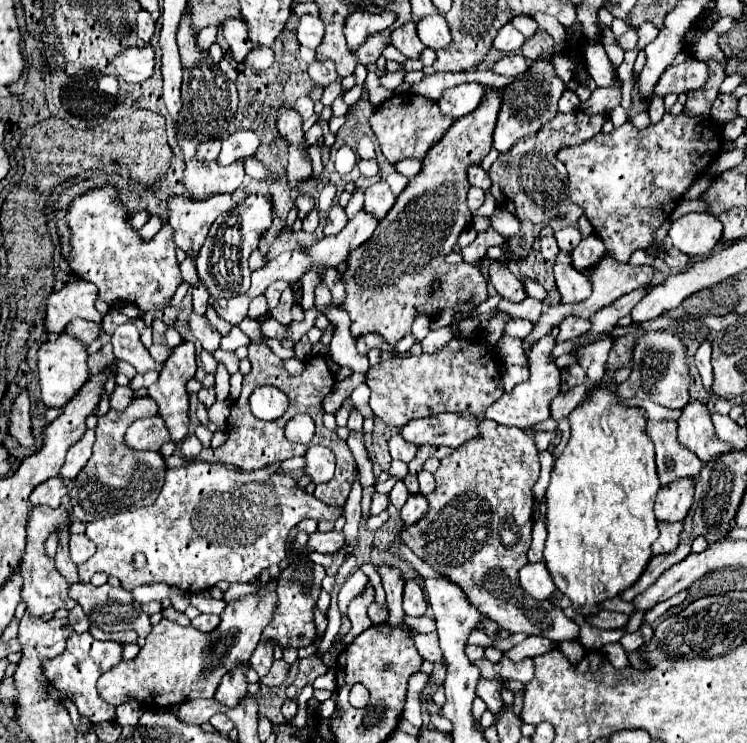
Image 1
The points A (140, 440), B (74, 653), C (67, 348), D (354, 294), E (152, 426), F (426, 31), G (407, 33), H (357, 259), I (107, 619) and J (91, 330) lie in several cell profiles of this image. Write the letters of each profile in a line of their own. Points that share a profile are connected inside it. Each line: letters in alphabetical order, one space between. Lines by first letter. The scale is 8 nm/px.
A E
B
C
D H
F
G
I
J

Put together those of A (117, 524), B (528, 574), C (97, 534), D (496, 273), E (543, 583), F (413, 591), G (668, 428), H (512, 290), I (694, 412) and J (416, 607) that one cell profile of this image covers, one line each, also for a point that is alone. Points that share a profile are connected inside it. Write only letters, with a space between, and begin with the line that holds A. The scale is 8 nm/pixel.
A C
B E
D H
F J
G
I

